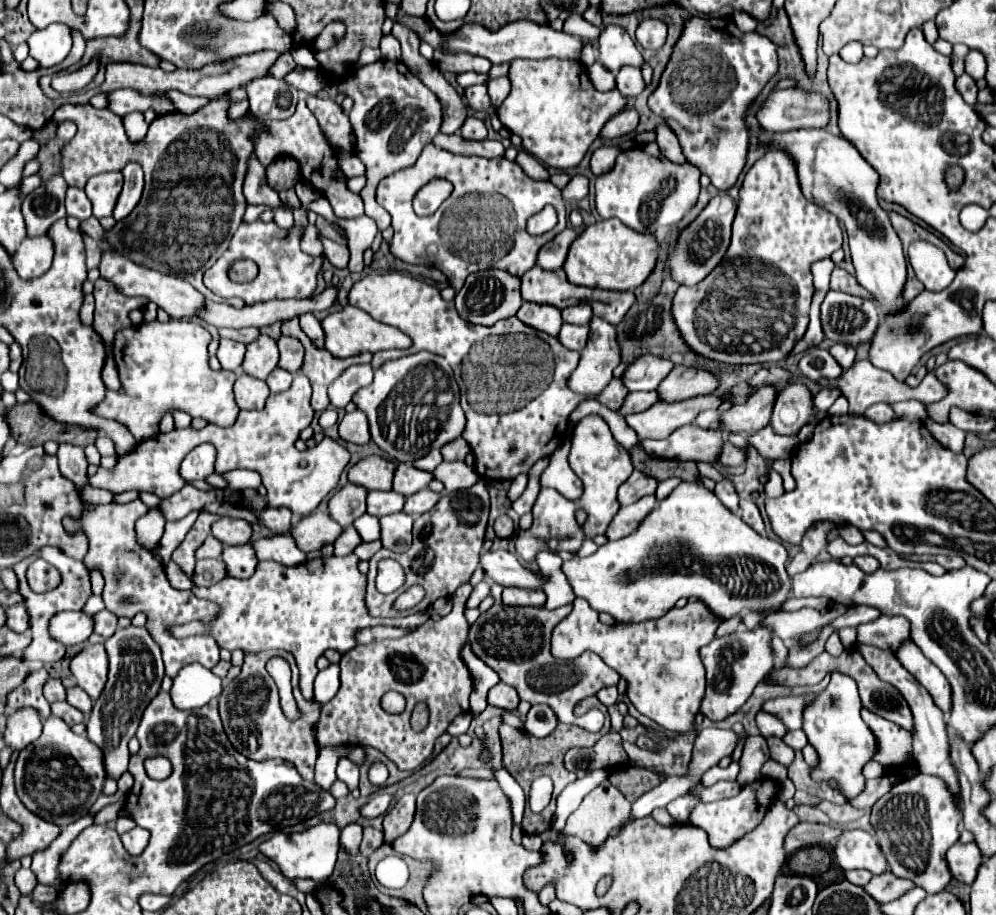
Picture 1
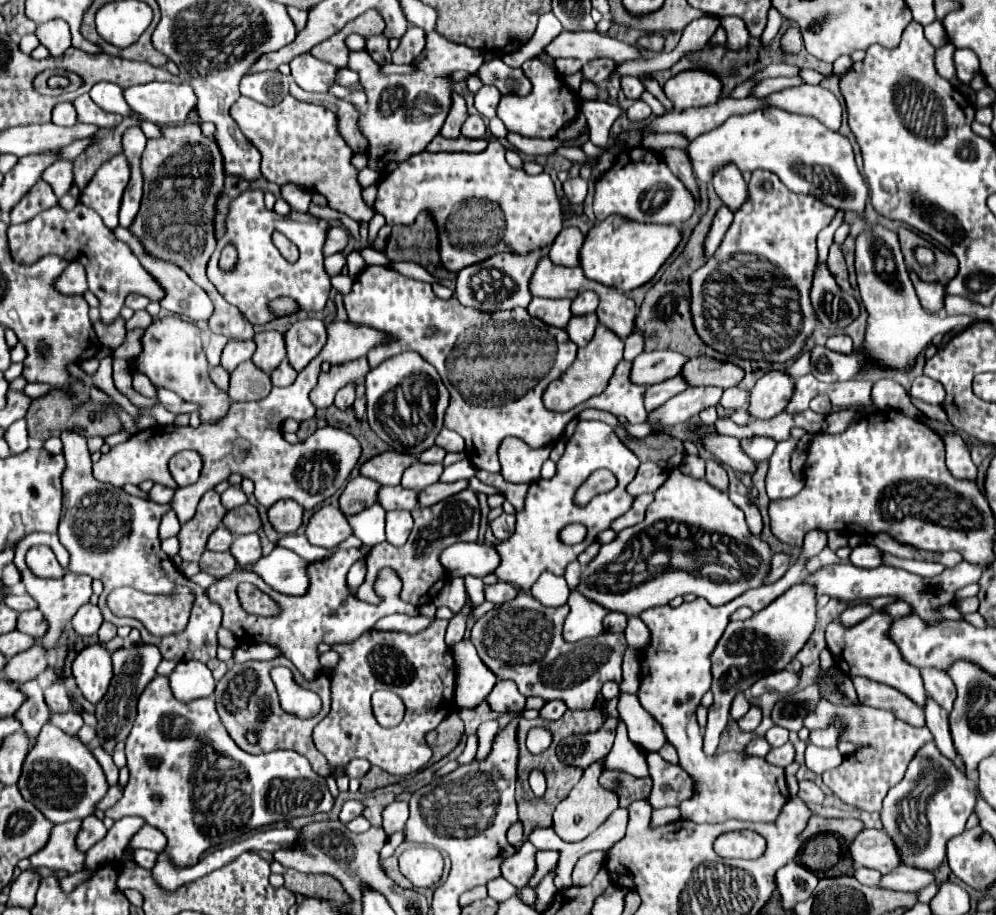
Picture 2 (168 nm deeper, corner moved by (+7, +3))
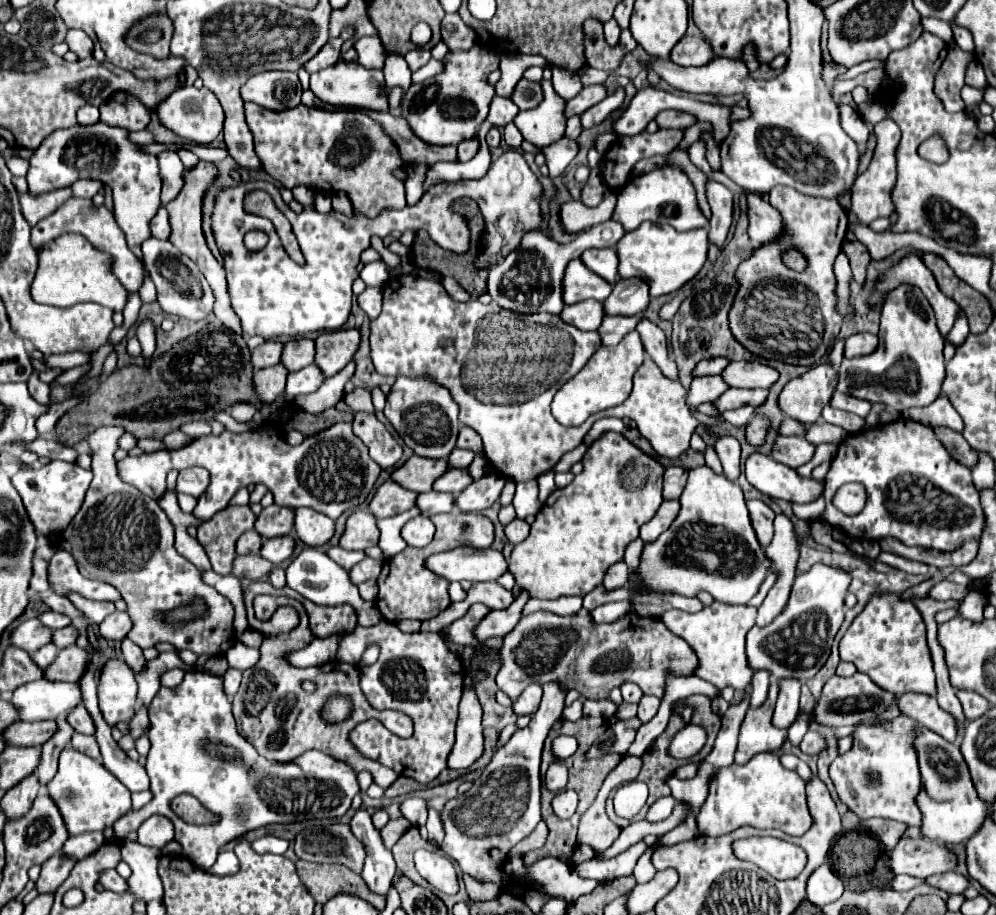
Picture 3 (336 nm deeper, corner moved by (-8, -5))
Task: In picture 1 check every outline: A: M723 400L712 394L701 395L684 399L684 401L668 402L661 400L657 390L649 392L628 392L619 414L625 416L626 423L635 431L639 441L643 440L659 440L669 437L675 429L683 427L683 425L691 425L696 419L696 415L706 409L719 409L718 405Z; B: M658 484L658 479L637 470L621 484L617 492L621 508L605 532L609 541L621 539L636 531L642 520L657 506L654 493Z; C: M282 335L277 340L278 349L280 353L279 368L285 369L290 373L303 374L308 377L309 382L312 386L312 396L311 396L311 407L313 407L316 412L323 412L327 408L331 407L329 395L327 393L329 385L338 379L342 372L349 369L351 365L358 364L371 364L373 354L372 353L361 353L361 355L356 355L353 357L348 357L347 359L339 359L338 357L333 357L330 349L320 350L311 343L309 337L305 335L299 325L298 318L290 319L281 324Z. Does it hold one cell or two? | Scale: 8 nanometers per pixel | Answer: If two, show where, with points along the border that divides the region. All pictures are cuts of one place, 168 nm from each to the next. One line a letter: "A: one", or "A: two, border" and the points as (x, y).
A: two, border (661, 400), (640, 412), (628, 413), (625, 416)
B: two, border (653, 494), (646, 494), (635, 502), (621, 506)
C: two, border (282, 334), (288, 334), (297, 338), (303, 345), (304, 356), (300, 368), (301, 373)

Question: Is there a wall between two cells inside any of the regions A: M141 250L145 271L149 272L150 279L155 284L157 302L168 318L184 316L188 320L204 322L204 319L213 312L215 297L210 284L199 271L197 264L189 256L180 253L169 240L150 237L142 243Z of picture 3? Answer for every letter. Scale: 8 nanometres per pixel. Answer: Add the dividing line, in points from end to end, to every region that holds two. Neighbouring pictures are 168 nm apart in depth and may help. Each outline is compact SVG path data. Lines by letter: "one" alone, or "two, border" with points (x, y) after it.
A: one

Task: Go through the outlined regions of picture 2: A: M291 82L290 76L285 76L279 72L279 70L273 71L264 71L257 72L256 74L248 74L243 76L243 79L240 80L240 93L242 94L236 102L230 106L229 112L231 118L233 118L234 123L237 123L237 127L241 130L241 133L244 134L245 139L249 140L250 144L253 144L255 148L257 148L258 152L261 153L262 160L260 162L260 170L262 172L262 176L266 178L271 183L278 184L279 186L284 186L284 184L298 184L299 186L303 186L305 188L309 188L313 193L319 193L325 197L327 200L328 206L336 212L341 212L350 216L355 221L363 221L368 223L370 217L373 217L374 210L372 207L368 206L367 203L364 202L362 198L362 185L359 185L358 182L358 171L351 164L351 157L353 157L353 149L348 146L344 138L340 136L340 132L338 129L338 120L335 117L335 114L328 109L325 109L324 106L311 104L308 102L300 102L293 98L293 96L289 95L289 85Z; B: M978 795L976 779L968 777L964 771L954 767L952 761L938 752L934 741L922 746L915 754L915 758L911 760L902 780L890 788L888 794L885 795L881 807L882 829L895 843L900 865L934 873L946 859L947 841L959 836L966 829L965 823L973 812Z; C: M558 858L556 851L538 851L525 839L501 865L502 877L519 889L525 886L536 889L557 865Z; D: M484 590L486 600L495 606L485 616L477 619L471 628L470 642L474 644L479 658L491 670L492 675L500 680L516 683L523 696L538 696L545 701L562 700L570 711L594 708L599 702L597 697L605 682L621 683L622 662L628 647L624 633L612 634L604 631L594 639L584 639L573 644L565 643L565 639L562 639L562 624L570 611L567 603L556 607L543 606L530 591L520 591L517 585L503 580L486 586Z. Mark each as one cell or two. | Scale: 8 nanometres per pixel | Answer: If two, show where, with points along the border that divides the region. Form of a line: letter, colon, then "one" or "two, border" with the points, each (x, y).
A: two, border (242, 95), (267, 106), (279, 103), (288, 95)
B: one
C: two, border (537, 850), (534, 855), (535, 870), (526, 881), (526, 885)
D: two, border (520, 591), (512, 599), (495, 605)

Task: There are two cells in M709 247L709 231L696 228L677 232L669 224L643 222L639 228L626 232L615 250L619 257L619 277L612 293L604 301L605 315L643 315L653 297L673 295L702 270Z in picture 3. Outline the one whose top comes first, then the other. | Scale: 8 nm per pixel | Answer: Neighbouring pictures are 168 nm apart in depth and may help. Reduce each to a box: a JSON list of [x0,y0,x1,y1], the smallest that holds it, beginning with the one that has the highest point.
[[615,222,708,298],[604,277,651,315]]

